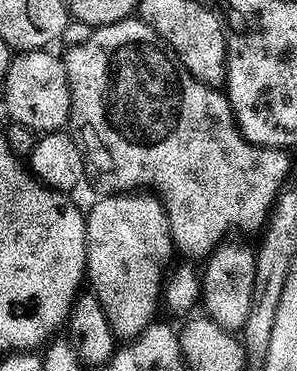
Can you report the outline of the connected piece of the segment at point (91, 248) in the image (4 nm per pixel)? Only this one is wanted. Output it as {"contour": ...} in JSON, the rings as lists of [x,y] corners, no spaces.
{"contour":[[[110,193],[107,199],[102,199],[95,205],[91,211],[88,211],[88,218],[86,220],[86,270],[88,272],[88,283],[91,283],[93,294],[97,295],[103,307],[106,309],[106,316],[110,322],[110,327],[113,329],[115,336],[119,340],[129,341],[131,339],[137,339],[139,335],[142,335],[150,327],[151,323],[155,322],[159,318],[158,315],[158,291],[163,290],[164,287],[164,275],[162,279],[162,255],[158,250],[162,247],[162,242],[169,237],[170,231],[172,232],[172,224],[170,222],[169,214],[159,196],[154,193],[134,193],[138,195],[118,195],[122,193]]]}

